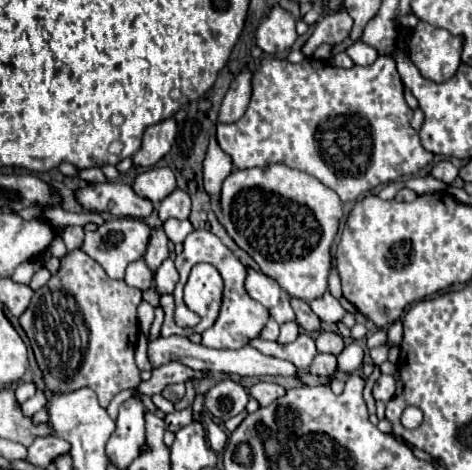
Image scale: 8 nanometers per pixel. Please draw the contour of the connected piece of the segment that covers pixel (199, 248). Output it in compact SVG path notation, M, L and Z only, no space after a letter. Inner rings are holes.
M197 229L193 233L189 233L189 237L183 241L183 253L177 255L175 259L175 265L177 265L177 271L179 271L179 283L173 291L173 297L175 302L175 323L179 327L195 327L199 323L199 317L185 305L183 301L183 285L187 283L187 277L189 277L189 271L193 265L197 263L213 263L223 281L225 281L225 291L223 291L223 305L221 305L221 313L215 321L215 325L207 331L201 333L201 345L205 347L213 347L213 349L241 349L243 345L247 345L251 339L259 337L261 329L265 327L265 321L269 319L269 311L253 301L245 289L245 277L247 277L247 267L233 255L233 251L229 247L225 247L221 243L221 239L217 235L213 235L211 231L205 231L205 229Z

